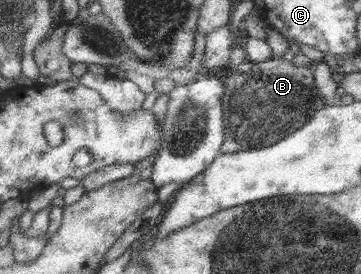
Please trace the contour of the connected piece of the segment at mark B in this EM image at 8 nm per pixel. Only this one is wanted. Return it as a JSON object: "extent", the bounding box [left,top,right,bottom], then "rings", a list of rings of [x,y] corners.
{"extent":[221,56,325,153],"rings":[[[280,56],[261,62],[251,62],[249,71],[228,70],[222,75],[224,140],[221,153],[247,151],[266,147],[296,131],[305,121],[309,121],[313,112],[325,107],[321,96],[317,94],[312,68],[293,66]]]}

